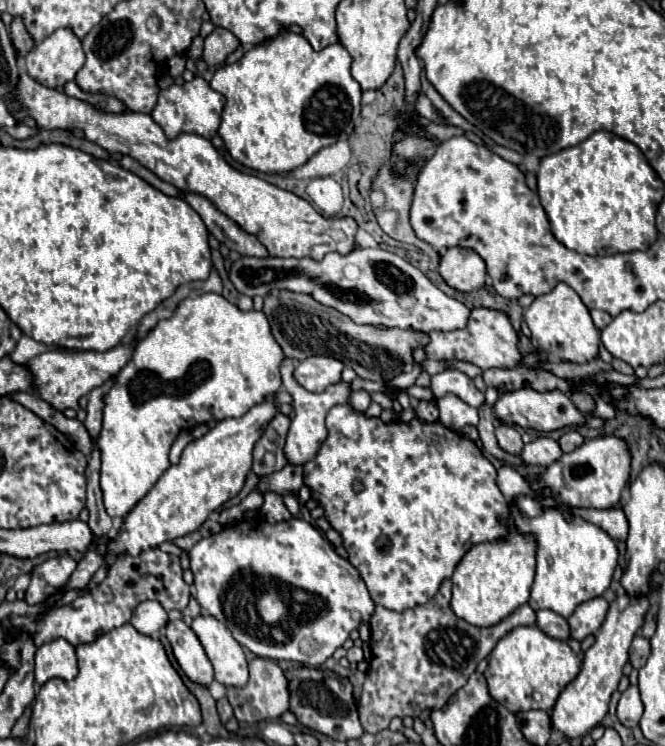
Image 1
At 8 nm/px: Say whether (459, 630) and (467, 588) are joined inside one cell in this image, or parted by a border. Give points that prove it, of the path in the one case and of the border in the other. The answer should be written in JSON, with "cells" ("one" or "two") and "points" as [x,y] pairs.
{"cells":"two","points":[[451,580],[451,607],[455,615],[475,627],[489,628],[497,625],[497,623],[500,623],[519,607]]}

